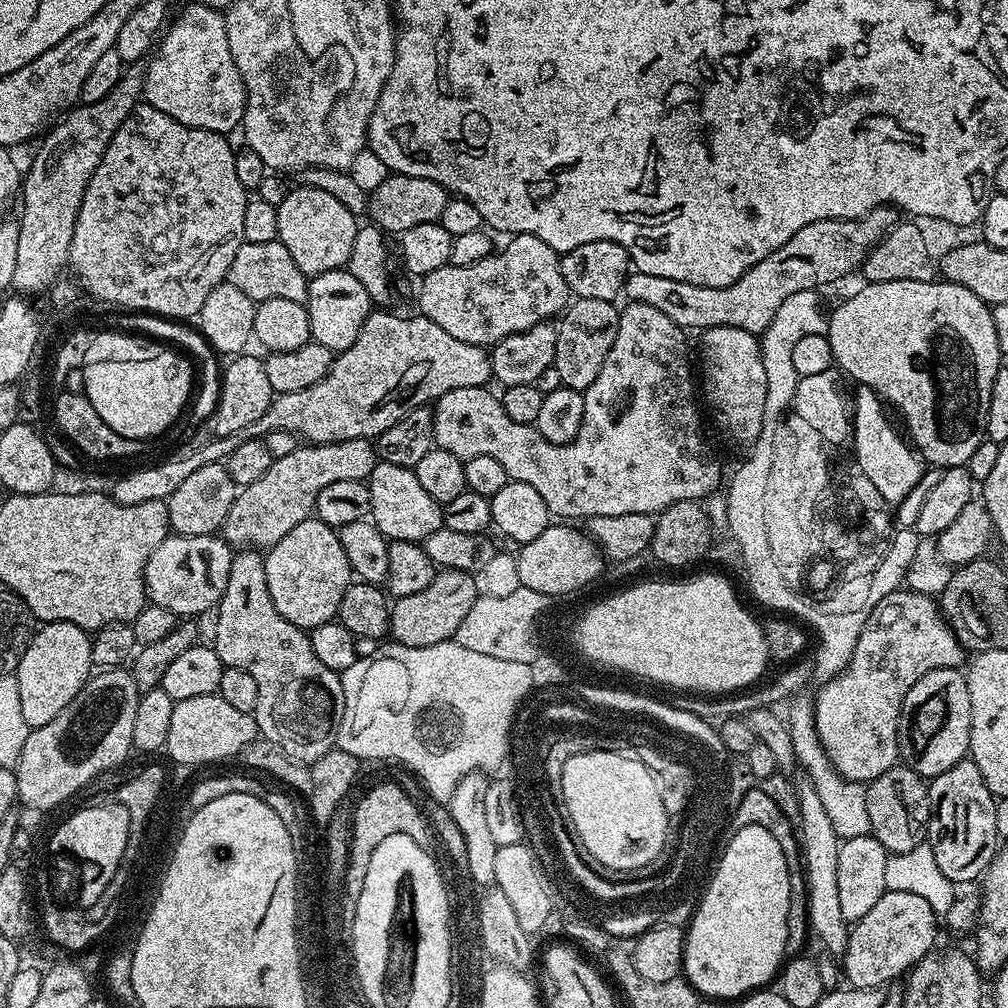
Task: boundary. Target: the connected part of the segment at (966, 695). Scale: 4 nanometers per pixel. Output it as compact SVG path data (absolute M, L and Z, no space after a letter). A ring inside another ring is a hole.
M935 668L906 694L896 723L899 759L918 775L931 778L946 774L950 766L969 755L970 746L970 690L968 677L960 668Z

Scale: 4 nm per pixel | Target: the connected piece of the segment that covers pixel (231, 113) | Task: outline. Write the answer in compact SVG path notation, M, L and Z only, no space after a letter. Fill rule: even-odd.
M192 2L174 20L167 25L158 51L148 60L143 99L154 110L162 110L182 122L182 126L221 134L229 134L235 128L237 131L244 123L248 95L242 74L234 66L234 54L230 54L224 16L215 8Z

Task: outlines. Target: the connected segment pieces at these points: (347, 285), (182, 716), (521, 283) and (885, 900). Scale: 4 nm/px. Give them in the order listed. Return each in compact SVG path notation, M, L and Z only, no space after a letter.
M347 267L338 270L326 270L326 274L311 277L308 282L308 321L310 337L315 343L326 346L334 354L350 350L358 334L366 322L366 318L374 311L370 294L366 294L362 282L354 278Z
M219 694L176 701L170 718L166 753L176 764L216 764L219 760L239 757L251 740L257 739L255 715L229 706Z
M515 234L512 240L504 249L493 251L491 256L482 258L482 262L474 262L474 266L454 266L447 264L442 266L442 270L434 270L430 274L426 274L420 281L420 308L419 315L425 316L430 322L434 322L434 326L442 326L442 330L446 330L446 334L458 338L458 342L466 342L467 344L478 344L481 346L491 346L502 338L506 338L510 334L518 334L522 330L530 330L530 326L535 324L543 324L551 321L553 318L559 317L564 309L570 303L570 293L566 286L566 278L562 278L562 266L560 265L561 253L555 252L550 246L546 246L546 242L542 242L542 238L534 238L534 234Z
M886 890L882 898L878 898L878 903L872 907L870 914L851 925L848 945L842 957L843 979L854 988L877 988L899 981L905 973L915 968L921 958L937 947L936 920L938 913L919 894L906 894L906 890Z

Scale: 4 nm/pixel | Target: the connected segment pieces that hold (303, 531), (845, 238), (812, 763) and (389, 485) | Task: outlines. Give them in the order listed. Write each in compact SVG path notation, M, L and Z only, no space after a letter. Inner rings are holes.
M315 518L298 522L282 542L267 549L264 569L270 598L274 598L278 614L305 630L333 623L342 606L342 594L354 583L352 567L346 562L346 550L342 550L337 529Z
M881 206L867 212L858 220L819 220L802 226L786 246L778 246L774 254L766 254L758 266L750 266L738 282L730 286L694 286L690 282L674 282L674 278L658 278L658 274L642 274L633 271L624 284L623 295L633 304L654 306L662 310L670 322L682 330L700 328L707 330L718 326L734 326L753 334L763 334L774 322L782 302L802 290L816 292L863 265L874 246L902 216L895 207Z
M811 703L796 707L793 725L788 727L792 734L792 745L796 751L799 767L805 768L807 779L818 790L818 798L822 802L822 810L828 815L828 823L844 840L867 836L870 832L870 818L866 814L866 788L863 783L846 780L837 774L832 767L827 751L816 731L816 714Z
M377 462L366 483L370 490L370 519L389 542L423 542L434 530L444 527L443 507L426 494L413 469Z

